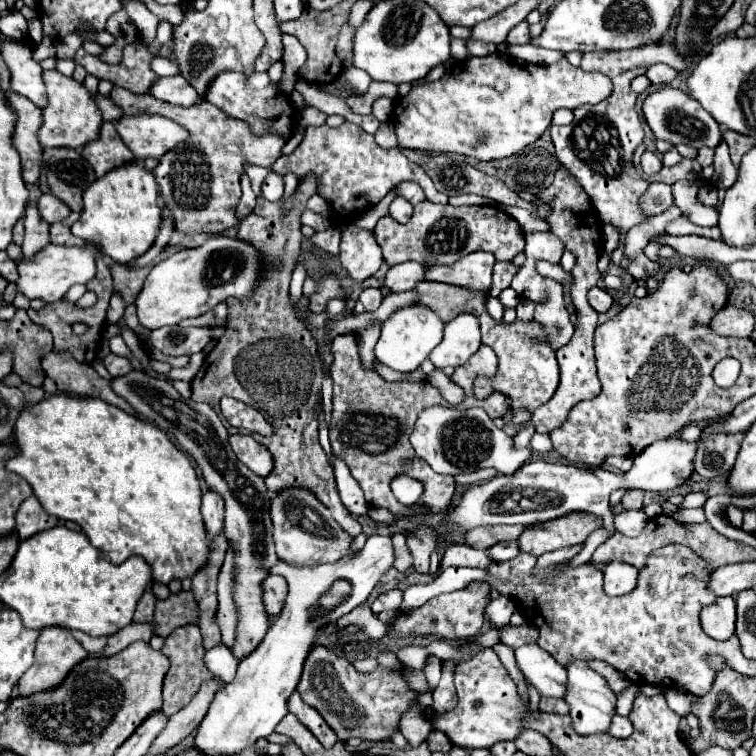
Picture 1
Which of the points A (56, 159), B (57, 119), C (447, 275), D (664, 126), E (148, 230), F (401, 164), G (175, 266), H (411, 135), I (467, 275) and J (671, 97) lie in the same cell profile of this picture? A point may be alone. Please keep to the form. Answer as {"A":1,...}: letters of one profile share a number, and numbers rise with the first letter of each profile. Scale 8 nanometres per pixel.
{"A":1,"B":2,"C":3,"D":4,"E":5,"F":6,"G":7,"H":8,"I":3,"J":4}

